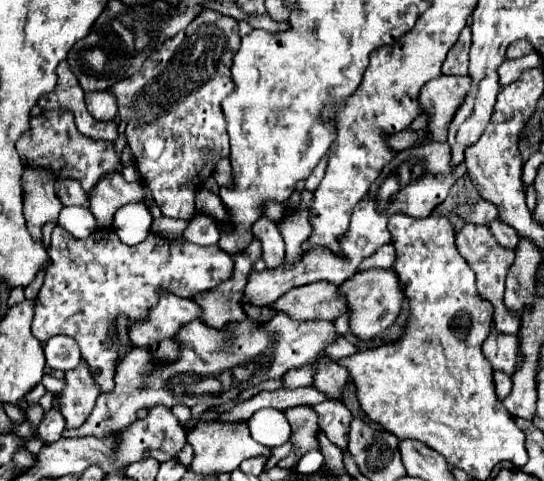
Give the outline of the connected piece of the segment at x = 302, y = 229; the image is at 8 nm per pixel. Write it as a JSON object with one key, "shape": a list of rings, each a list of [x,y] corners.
{"shape":[[[304,190],[300,206],[296,208],[296,212],[290,214],[288,218],[284,218],[282,222],[278,222],[278,230],[286,242],[286,254],[284,254],[282,268],[292,268],[306,254],[302,246],[310,240],[310,234],[312,234],[312,226],[310,226],[310,204],[312,204],[312,200],[314,200],[314,194]]]}

